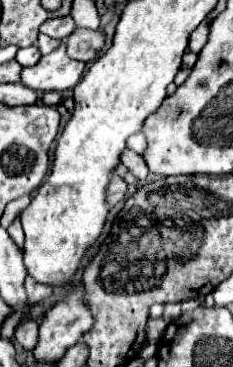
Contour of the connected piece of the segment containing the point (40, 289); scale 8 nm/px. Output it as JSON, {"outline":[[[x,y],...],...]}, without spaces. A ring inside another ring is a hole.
{"outline":[[[30,275],[26,277],[24,287],[26,287],[26,293],[28,293],[28,303],[32,303],[32,305],[38,303],[38,301],[44,301],[52,293],[52,287],[48,287],[46,283],[36,283],[36,279],[32,279]]]}

